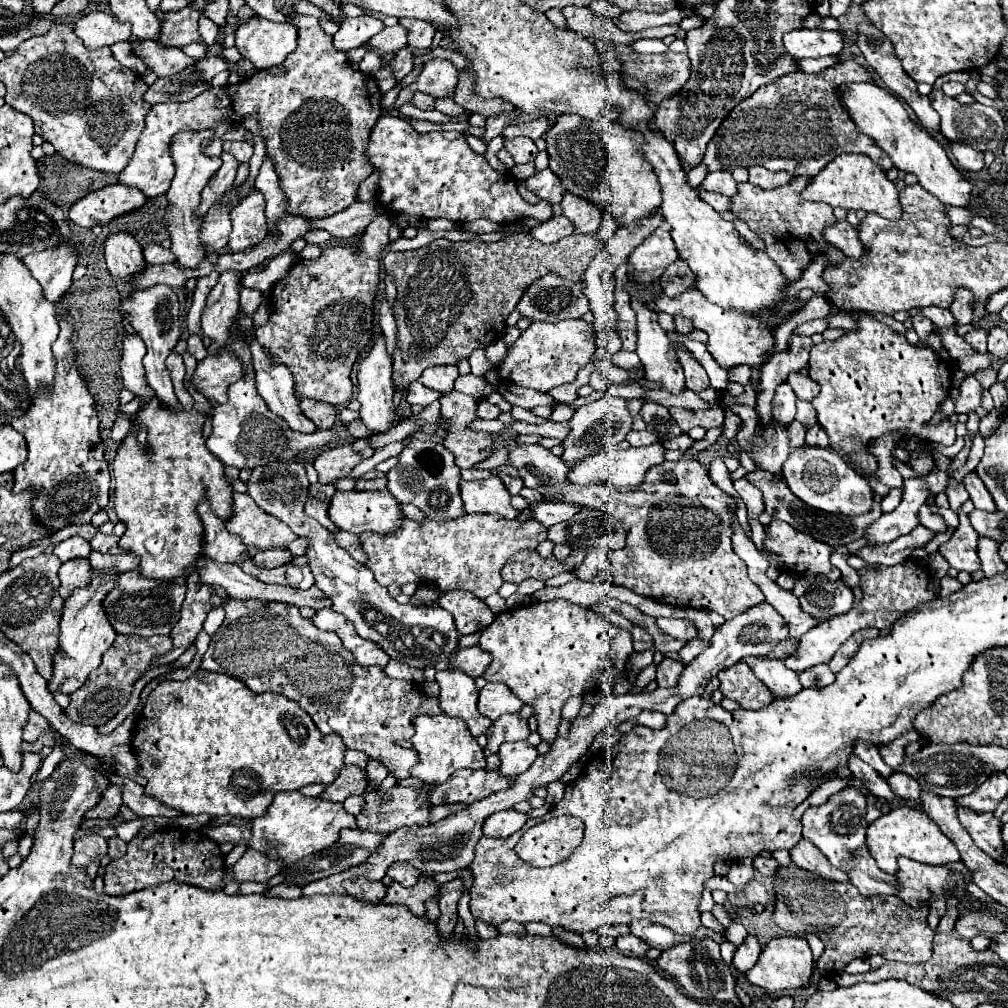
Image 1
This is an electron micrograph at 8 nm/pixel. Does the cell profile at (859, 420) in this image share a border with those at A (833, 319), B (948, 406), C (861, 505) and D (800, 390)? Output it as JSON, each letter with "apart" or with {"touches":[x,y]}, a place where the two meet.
{"A":{"touches":[856,324]},"B":{"touches":[936,412]},"C":{"touches":[867,483]},"D":{"touches":[817,383]}}

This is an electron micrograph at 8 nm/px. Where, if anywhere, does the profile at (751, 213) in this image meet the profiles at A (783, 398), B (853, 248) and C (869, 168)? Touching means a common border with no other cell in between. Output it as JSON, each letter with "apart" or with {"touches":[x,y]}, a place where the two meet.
{"A":"apart","B":{"touches":[821,232]},"C":{"touches":[811,200]}}

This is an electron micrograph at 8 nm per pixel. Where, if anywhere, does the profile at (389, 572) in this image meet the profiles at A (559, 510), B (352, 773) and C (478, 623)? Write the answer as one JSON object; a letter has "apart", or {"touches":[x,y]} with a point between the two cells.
{"A":{"touches":[539,522]},"B":"apart","C":{"touches":[464,590]}}

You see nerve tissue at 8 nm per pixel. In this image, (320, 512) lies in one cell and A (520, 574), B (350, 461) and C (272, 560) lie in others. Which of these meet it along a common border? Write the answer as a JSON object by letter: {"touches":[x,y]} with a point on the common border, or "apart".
{"A":"apart","B":{"touches":[326,483]},"C":"apart"}

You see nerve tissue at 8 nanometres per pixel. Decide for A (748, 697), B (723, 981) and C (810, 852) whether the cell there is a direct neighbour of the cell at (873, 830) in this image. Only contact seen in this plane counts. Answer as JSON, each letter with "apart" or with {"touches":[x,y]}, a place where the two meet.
{"A":"apart","B":"apart","C":"apart"}

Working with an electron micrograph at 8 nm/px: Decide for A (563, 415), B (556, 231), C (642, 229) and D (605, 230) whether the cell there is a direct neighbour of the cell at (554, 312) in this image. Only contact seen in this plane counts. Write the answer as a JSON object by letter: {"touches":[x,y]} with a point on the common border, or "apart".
{"A":"apart","B":"apart","C":{"touches":[584,295]},"D":"apart"}

